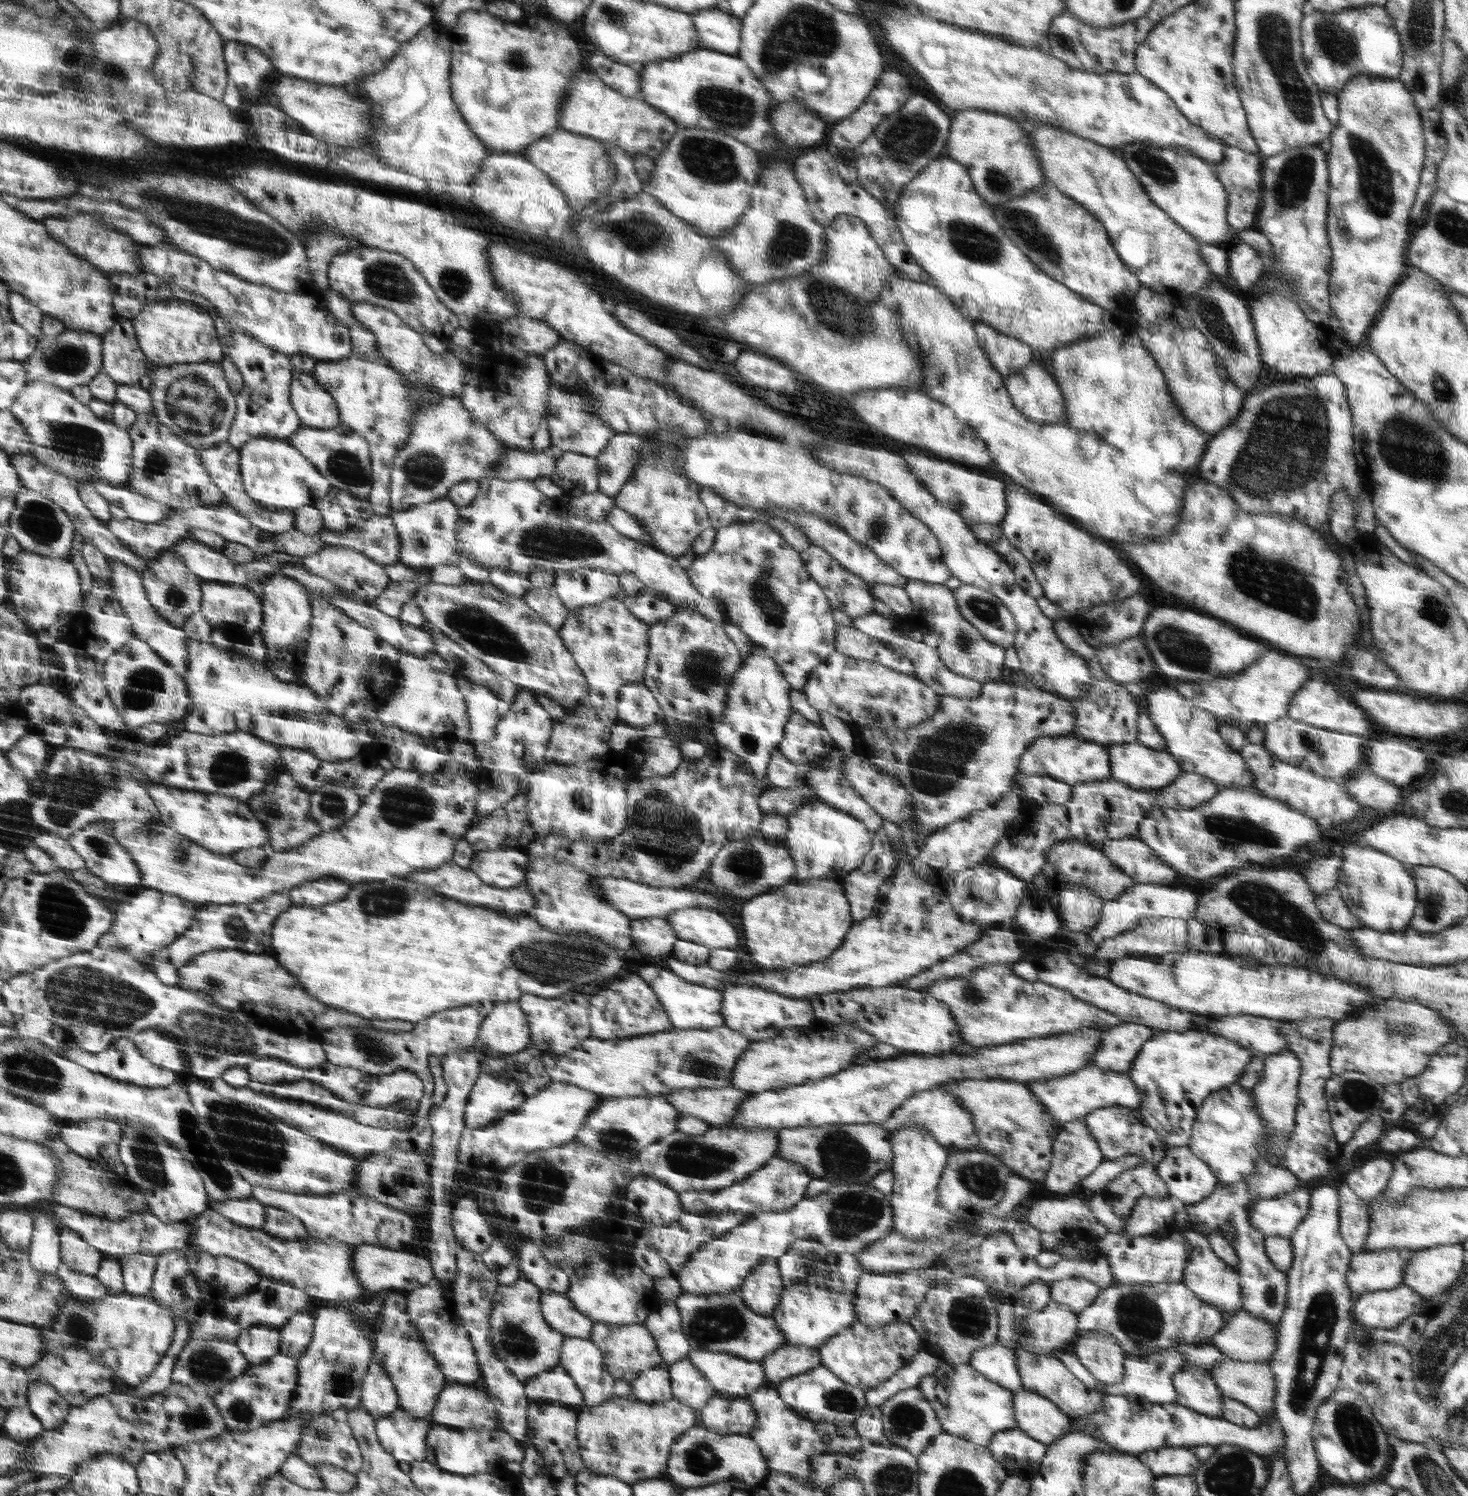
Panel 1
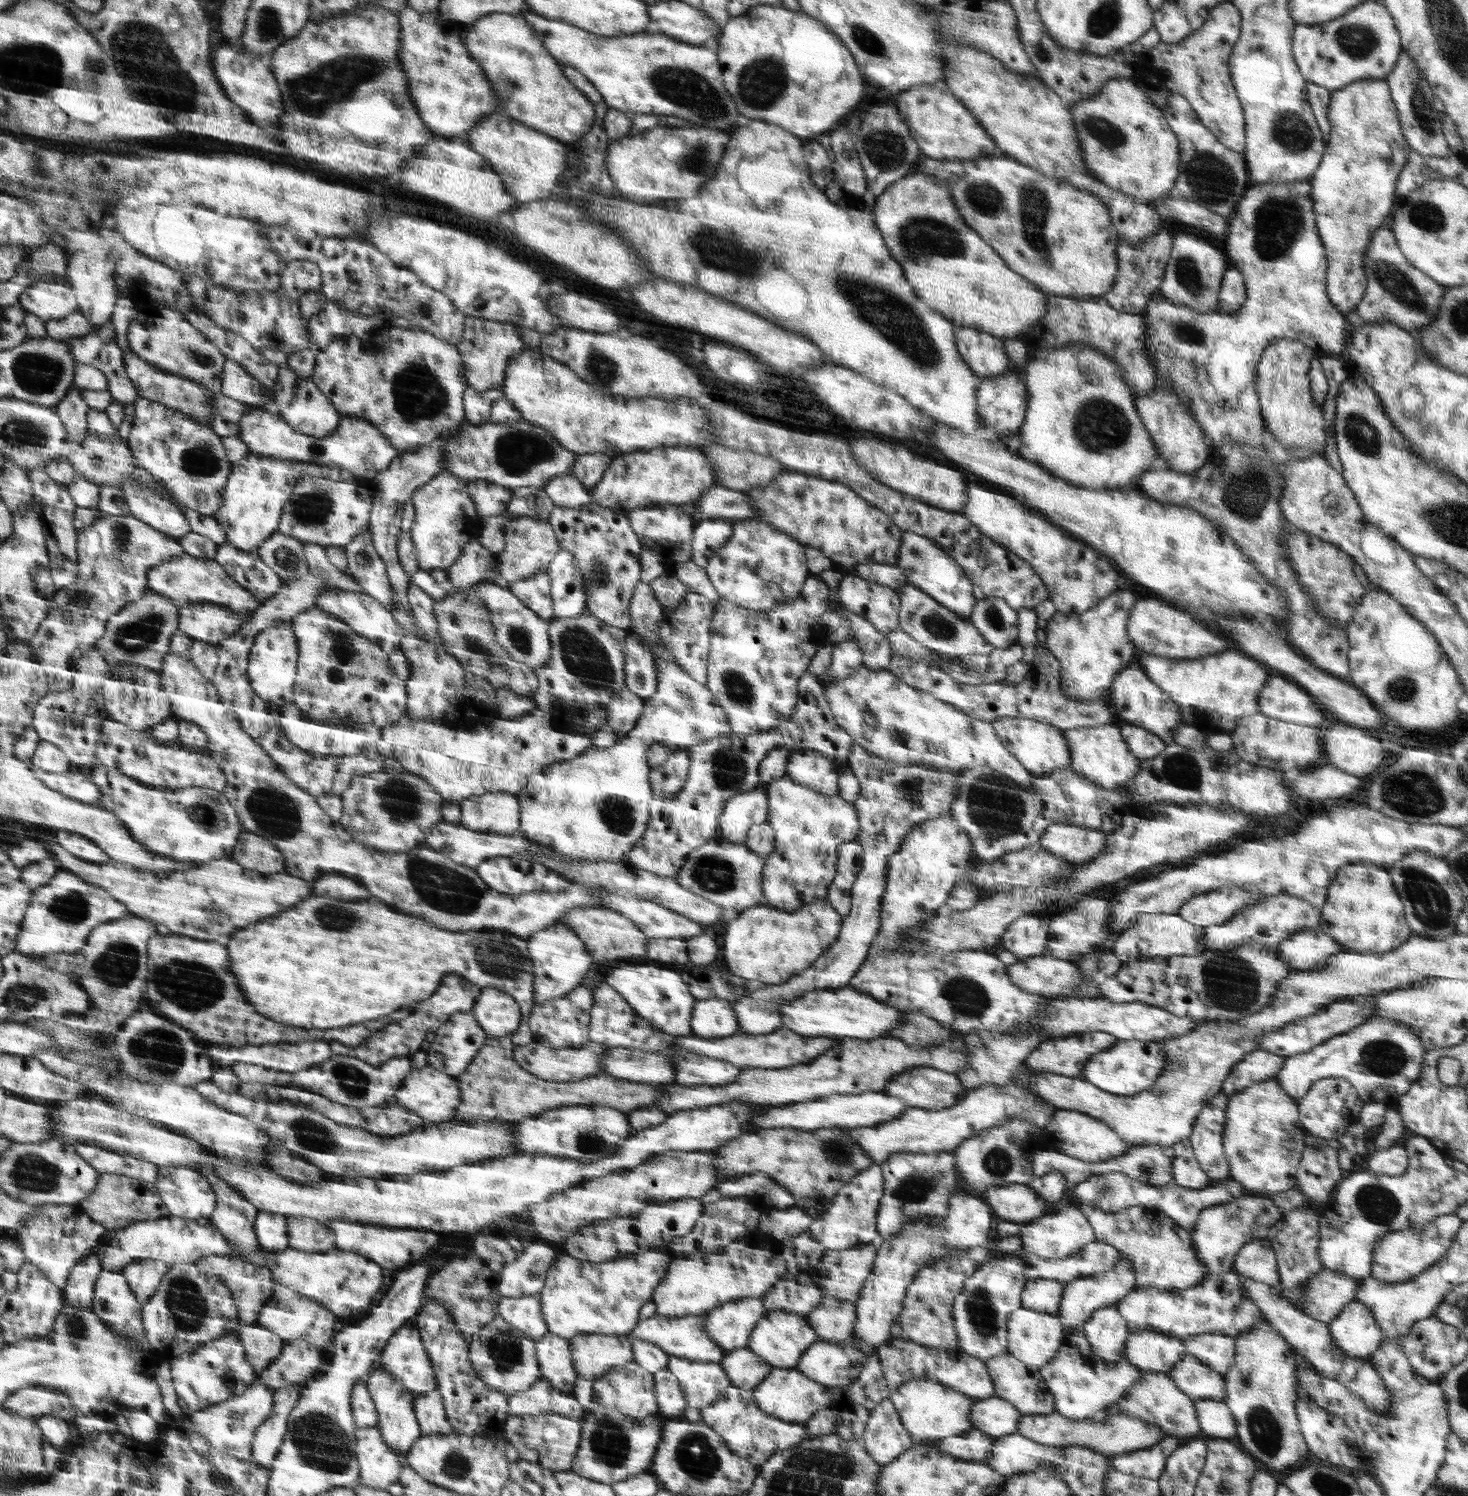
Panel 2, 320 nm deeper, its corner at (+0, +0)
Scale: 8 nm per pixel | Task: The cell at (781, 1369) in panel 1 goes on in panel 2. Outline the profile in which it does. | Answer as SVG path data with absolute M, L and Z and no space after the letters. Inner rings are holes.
M745 1347L727 1352L719 1362L726 1370L731 1384L742 1390L751 1390L762 1383L774 1368L751 1350Z

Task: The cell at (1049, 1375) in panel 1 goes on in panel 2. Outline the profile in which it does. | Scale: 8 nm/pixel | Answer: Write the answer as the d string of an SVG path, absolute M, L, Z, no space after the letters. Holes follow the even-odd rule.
M1009 1353L988 1359L986 1363L987 1371L995 1385L994 1396L1014 1404L1023 1415L1044 1415L1053 1412L1052 1391L1049 1390L1047 1382L1042 1378L1038 1367L1034 1368L1031 1365L1024 1364L1023 1361Z

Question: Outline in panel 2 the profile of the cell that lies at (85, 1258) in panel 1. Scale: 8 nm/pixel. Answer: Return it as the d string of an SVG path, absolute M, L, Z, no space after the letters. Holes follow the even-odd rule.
M93 1252L86 1256L72 1273L68 1286L64 1288L65 1304L86 1310L95 1306L96 1283L103 1272L100 1258Z

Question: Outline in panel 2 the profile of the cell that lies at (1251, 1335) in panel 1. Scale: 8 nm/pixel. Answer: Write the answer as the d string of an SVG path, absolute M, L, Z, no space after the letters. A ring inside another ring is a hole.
M1194 1335L1183 1341L1188 1355L1195 1356L1224 1376L1235 1361L1236 1339L1226 1335Z

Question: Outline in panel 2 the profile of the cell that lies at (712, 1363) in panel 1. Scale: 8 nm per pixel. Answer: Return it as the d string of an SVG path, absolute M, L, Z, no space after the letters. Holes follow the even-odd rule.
M669 1355L667 1369L682 1385L688 1407L706 1408L732 1386L726 1370L719 1363Z

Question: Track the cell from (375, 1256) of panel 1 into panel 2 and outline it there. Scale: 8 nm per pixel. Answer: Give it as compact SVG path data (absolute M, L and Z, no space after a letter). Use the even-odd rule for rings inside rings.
M288 1248L284 1251L275 1251L275 1253L276 1256L270 1254L270 1260L268 1260L268 1263L272 1263L268 1264L268 1269L271 1270L274 1281L279 1286L294 1288L296 1292L311 1298L313 1301L321 1302L326 1308L340 1315L340 1318L352 1318L352 1316L362 1314L365 1309L369 1310L372 1298L382 1288L382 1267L376 1264L375 1261L360 1256L360 1254L355 1252L341 1251L339 1248L336 1248L334 1251L309 1253L300 1249Z

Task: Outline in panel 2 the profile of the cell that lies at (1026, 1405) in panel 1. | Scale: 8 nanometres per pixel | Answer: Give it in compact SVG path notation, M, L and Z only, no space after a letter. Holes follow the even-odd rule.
M996 1396L979 1399L971 1408L973 1429L996 1437L1018 1432L1019 1420L1022 1416L1022 1412L1014 1404Z

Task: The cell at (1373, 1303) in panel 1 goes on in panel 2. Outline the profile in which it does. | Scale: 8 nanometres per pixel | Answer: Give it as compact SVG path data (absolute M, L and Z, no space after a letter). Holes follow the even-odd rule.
M1361 1302L1346 1304L1342 1312L1329 1322L1328 1331L1345 1356L1367 1360L1384 1342L1373 1312Z

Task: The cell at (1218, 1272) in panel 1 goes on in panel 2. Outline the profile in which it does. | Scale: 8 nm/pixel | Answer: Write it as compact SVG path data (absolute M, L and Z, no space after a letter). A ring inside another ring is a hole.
M1086 1204L1076 1206L1093 1229L1096 1241L1104 1242L1117 1251L1128 1254L1132 1273L1136 1277L1136 1288L1192 1288L1210 1274L1196 1257L1191 1234L1158 1209L1131 1207L1110 1213Z

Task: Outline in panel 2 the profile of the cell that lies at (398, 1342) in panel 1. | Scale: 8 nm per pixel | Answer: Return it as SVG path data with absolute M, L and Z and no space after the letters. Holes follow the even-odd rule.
M377 1365L366 1379L368 1392L371 1393L372 1400L375 1403L376 1412L378 1412L377 1428L382 1432L383 1439L387 1441L388 1448L395 1452L407 1454L413 1447L413 1444L422 1436L421 1430L414 1412L414 1399L411 1392L404 1388L404 1385L396 1380L391 1372L386 1368Z

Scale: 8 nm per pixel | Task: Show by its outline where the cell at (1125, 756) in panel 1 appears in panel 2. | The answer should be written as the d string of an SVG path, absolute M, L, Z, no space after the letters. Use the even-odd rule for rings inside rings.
M1114 725L1096 728L1076 728L1063 732L1072 753L1070 768L1084 779L1104 789L1118 789L1126 786L1139 771L1142 760L1134 757L1124 739L1120 728Z

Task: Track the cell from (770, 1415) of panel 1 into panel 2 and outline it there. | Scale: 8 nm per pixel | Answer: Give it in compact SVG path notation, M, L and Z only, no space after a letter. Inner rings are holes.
M734 1385L724 1390L714 1403L701 1410L701 1422L720 1433L727 1441L728 1448L757 1467L764 1466L776 1451L795 1447L810 1437L806 1423L783 1421L779 1417L762 1412L757 1407L751 1390L742 1390Z

